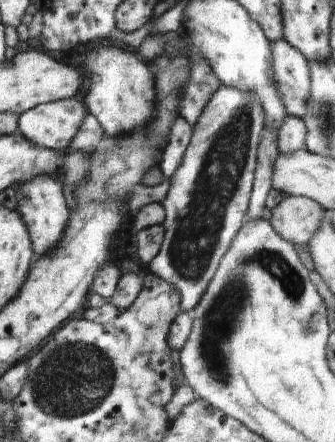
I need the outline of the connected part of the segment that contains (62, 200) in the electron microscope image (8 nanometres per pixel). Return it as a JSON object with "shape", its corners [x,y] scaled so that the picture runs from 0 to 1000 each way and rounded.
{"shape":[[[125,396],[107,400],[101,410],[51,419],[54,477],[75,491],[78,509],[87,509],[90,536],[99,536],[101,568],[107,581],[131,581],[131,577],[155,577],[161,559],[179,550],[185,532],[203,518],[209,505],[209,464],[203,464],[203,446],[191,437],[191,419],[179,407],[149,400],[149,396]]]}

